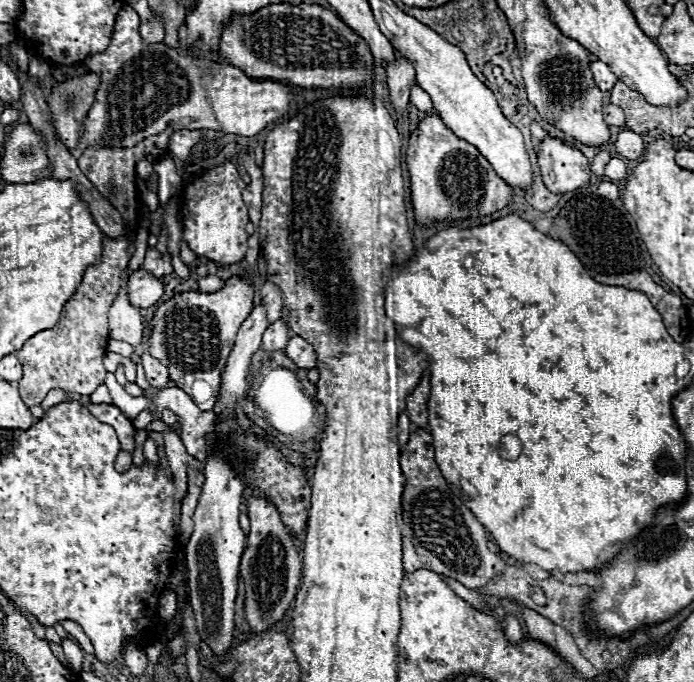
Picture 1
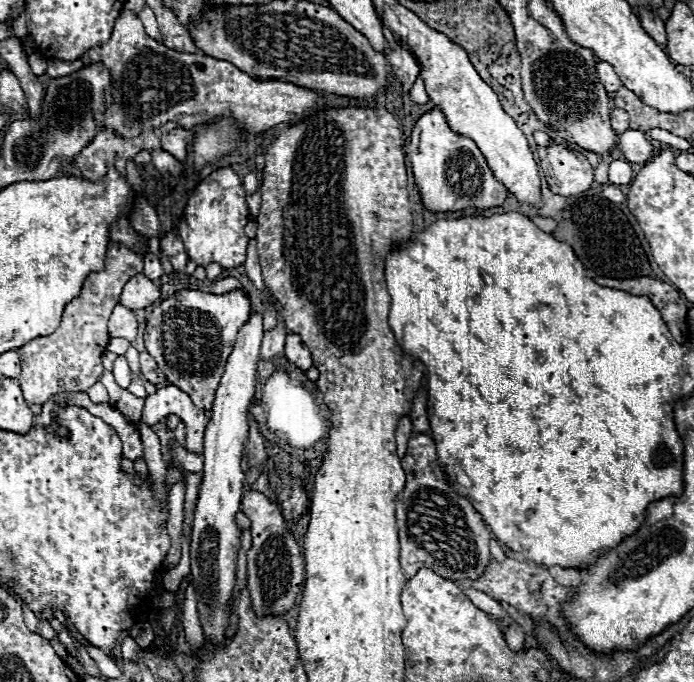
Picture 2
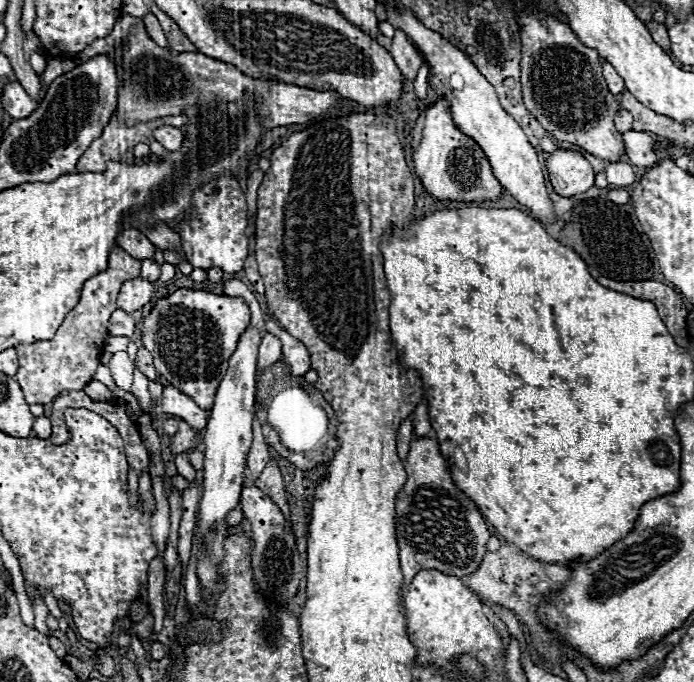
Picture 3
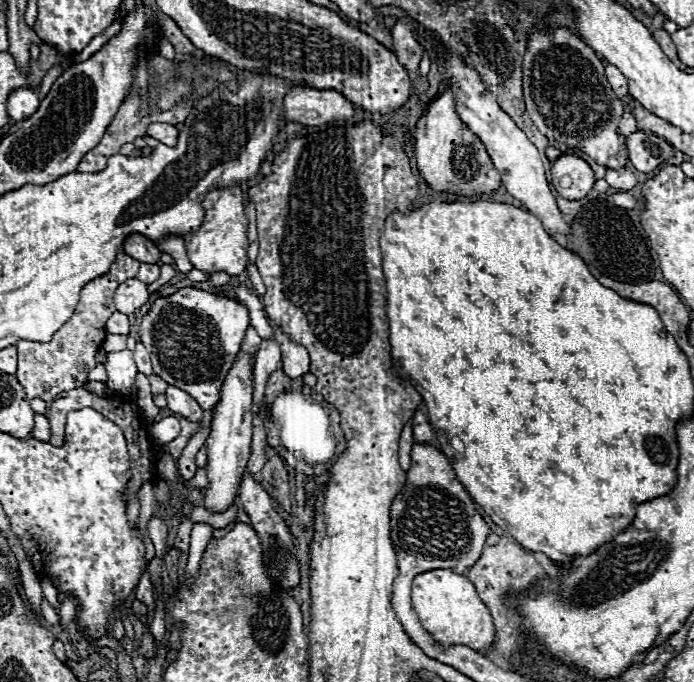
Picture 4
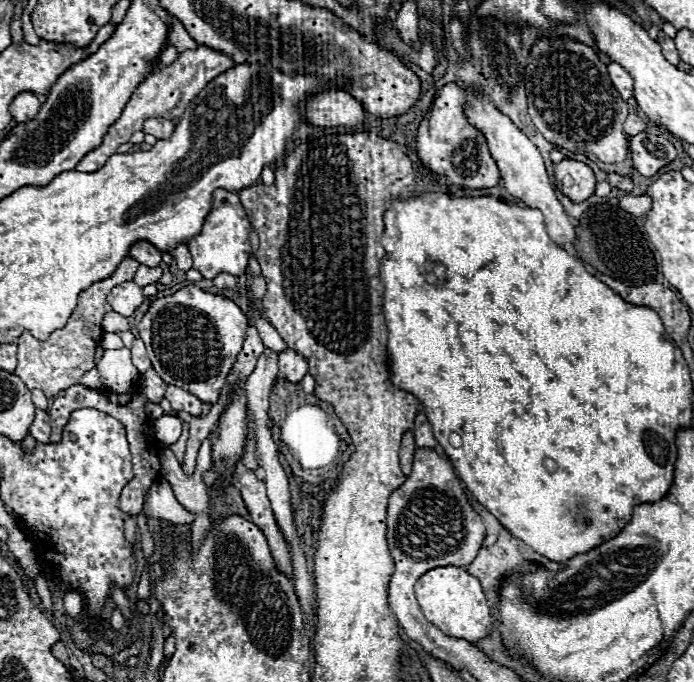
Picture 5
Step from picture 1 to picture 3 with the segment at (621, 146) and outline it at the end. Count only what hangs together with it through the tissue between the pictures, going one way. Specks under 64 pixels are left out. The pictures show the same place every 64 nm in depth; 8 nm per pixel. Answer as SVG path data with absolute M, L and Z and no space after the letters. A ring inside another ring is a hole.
M624 132L624 146L626 146L626 156L630 160L630 164L640 166L640 168L650 168L654 166L658 160L668 156L668 148L664 142L660 142L658 138L652 138L646 132Z

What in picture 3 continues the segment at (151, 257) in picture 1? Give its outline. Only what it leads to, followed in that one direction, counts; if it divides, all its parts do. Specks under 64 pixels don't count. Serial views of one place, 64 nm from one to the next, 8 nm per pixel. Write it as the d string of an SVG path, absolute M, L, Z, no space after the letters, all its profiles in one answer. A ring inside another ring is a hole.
M142 260L142 274L144 280L158 280L160 278L160 264L156 264L156 260Z

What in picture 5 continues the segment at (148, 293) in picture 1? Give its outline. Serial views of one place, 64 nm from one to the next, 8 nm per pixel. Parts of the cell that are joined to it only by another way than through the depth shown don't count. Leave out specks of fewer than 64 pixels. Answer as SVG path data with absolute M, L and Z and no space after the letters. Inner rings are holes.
M130 280L130 282L124 282L124 284L116 286L110 292L108 300L110 300L114 312L118 312L122 316L132 316L134 310L146 300L146 296L142 294L142 288Z

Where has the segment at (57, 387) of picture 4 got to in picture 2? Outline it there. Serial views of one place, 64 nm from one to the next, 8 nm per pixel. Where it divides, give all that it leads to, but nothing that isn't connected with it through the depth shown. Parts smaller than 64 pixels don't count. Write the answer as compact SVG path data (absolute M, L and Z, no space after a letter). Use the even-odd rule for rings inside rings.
M110 242L104 268L100 272L88 274L80 296L66 304L58 330L50 336L34 338L30 344L24 344L20 350L16 350L22 362L22 374L18 382L28 404L44 404L52 394L60 392L88 392L88 388L92 388L100 380L104 372L102 354L106 352L110 340L110 312L120 300L126 280L130 280L138 272L142 272L142 258L124 244Z

